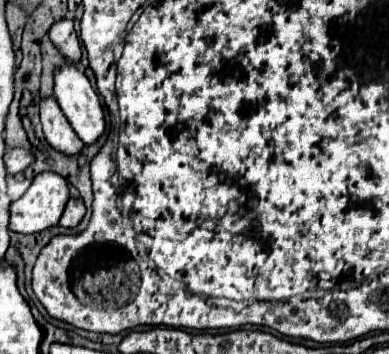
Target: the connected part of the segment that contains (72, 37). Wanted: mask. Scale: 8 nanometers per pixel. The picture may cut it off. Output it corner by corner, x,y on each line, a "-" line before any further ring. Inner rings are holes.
64,17
62,21
58,21
58,25
52,25
50,27
50,39
52,43
62,49
64,57
68,61
74,61
78,63
80,61
80,41
78,41
78,35
74,31
74,21

